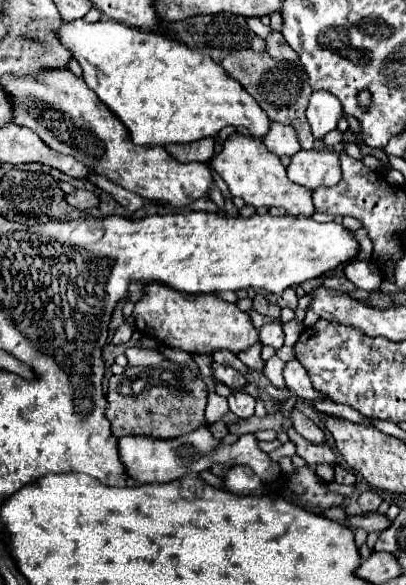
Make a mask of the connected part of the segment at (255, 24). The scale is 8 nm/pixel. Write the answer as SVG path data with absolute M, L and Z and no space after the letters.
M258 17L248 18L247 24L252 32L263 39L265 39L271 31L271 27L263 24Z

